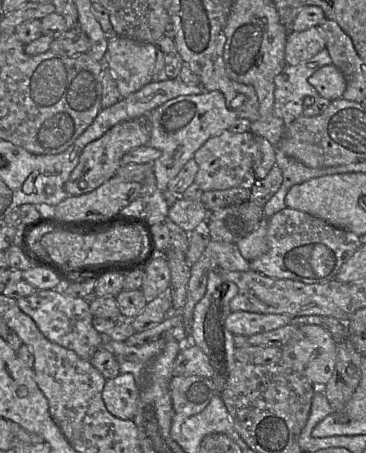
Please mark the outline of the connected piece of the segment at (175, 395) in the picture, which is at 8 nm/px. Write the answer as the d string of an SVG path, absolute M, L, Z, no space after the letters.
M174 375L170 393L176 414L190 417L203 411L216 395L213 382L202 376Z

